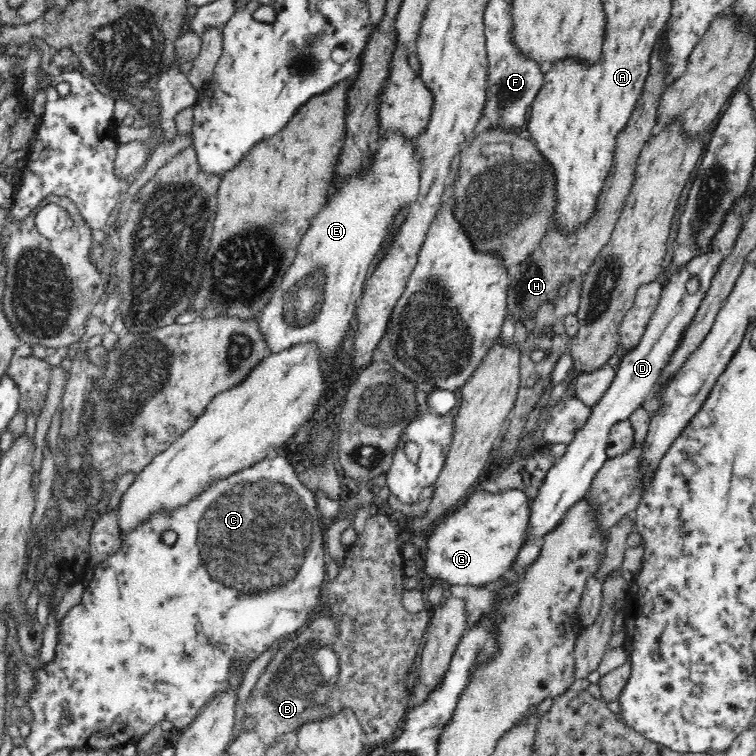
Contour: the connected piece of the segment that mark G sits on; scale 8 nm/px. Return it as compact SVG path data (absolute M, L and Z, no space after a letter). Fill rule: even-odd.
M519 488L507 491L479 491L459 507L458 512L447 517L435 528L427 542L427 572L434 580L442 580L453 587L484 585L502 577L511 570L528 544L532 543L533 499Z

